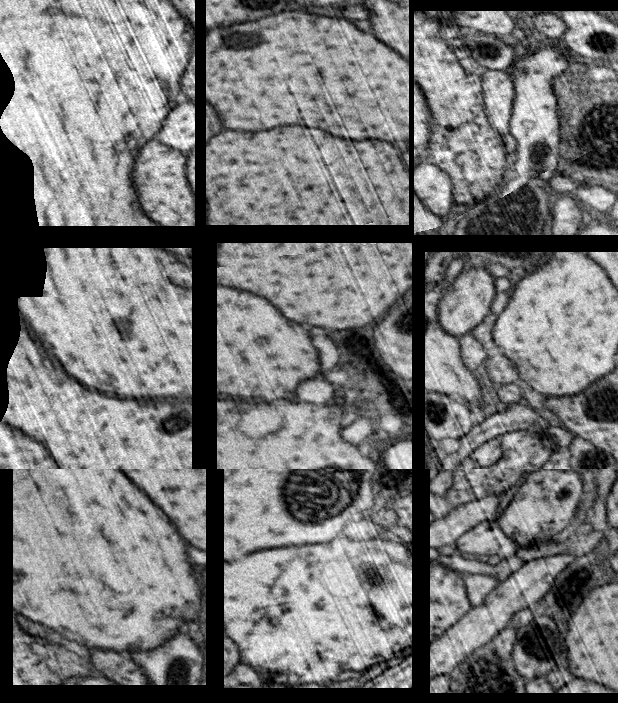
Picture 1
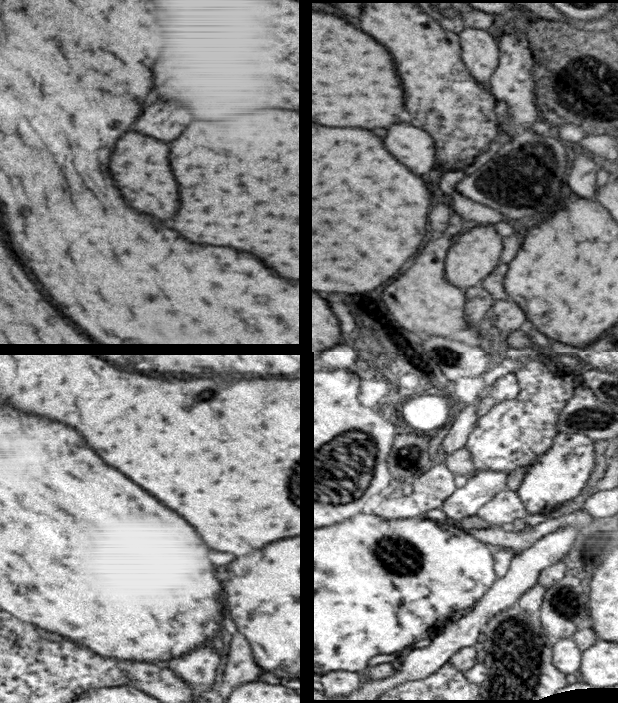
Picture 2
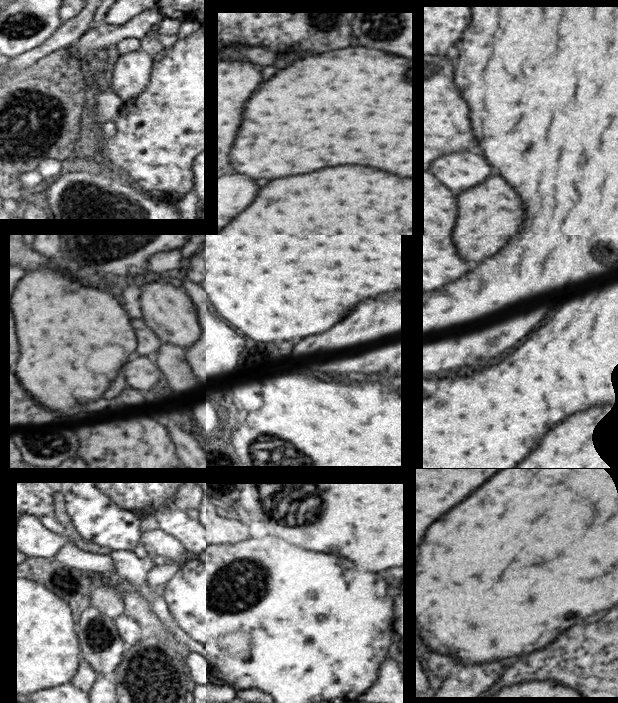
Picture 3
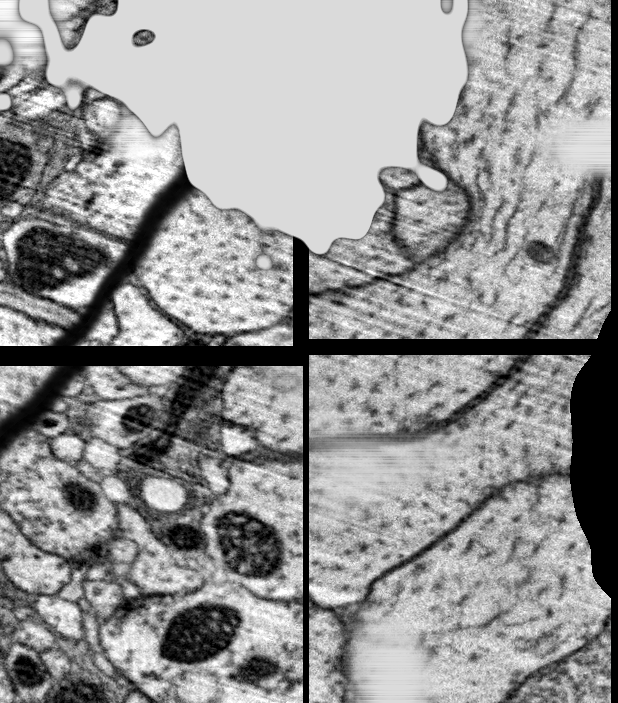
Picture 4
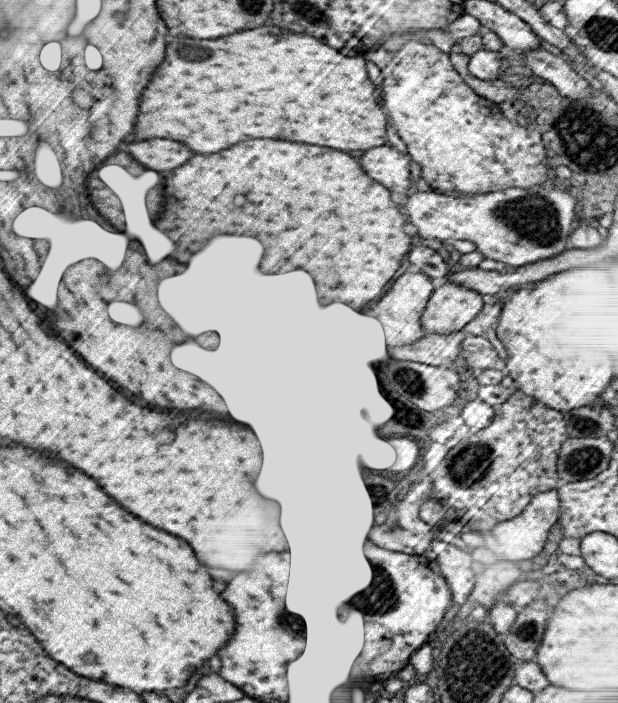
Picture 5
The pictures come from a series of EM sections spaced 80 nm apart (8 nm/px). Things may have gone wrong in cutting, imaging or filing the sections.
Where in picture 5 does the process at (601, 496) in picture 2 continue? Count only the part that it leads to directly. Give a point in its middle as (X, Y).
(602, 553)

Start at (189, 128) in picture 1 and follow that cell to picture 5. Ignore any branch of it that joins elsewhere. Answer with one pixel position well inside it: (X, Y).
(164, 154)

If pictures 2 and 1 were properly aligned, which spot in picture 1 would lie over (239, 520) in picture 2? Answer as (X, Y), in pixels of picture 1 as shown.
(231, 523)

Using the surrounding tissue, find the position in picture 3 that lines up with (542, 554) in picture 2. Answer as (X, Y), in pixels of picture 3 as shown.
(116, 591)

